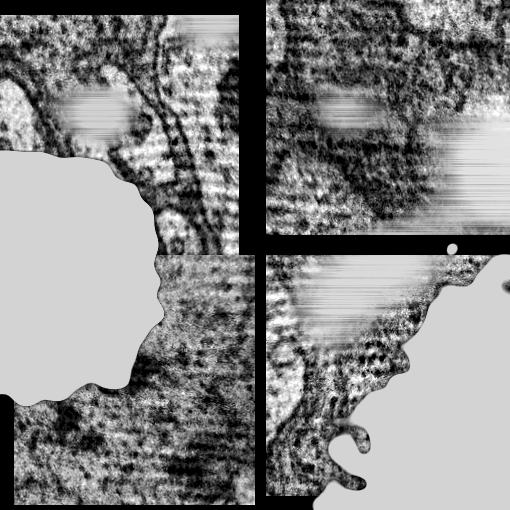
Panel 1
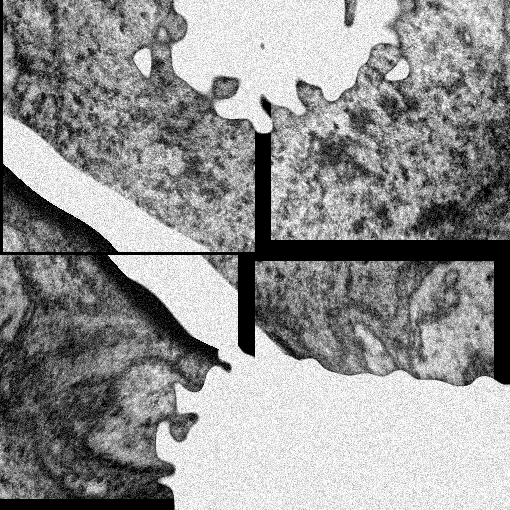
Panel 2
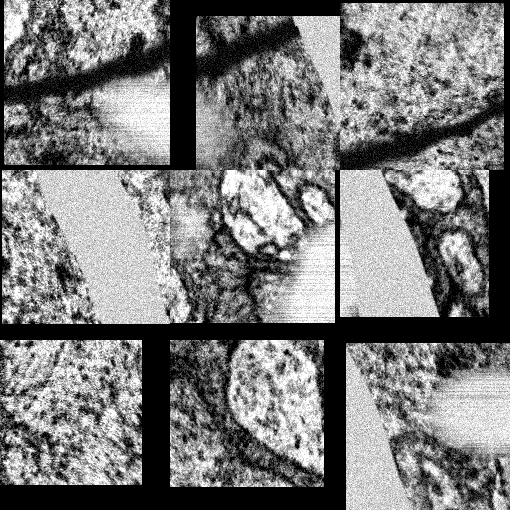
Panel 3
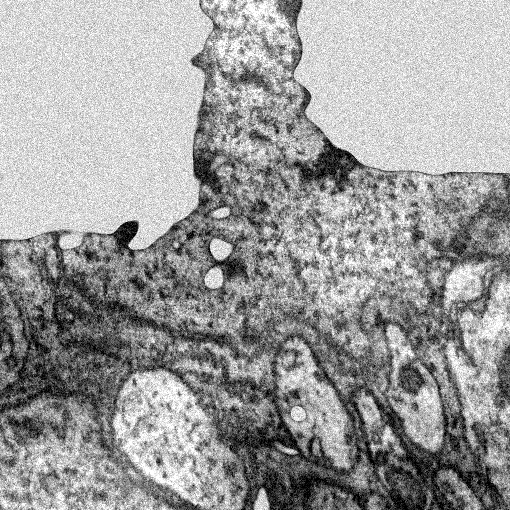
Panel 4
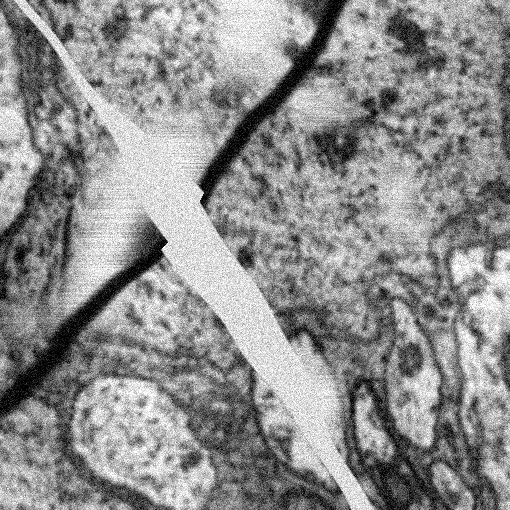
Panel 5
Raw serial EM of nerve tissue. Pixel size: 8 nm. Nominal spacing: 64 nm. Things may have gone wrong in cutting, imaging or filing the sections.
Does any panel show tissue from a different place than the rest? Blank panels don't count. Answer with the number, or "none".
none

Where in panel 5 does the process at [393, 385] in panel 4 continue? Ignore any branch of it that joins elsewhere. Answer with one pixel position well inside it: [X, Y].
[414, 388]

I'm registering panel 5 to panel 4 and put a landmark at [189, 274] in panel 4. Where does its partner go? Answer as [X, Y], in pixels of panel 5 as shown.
[167, 291]

